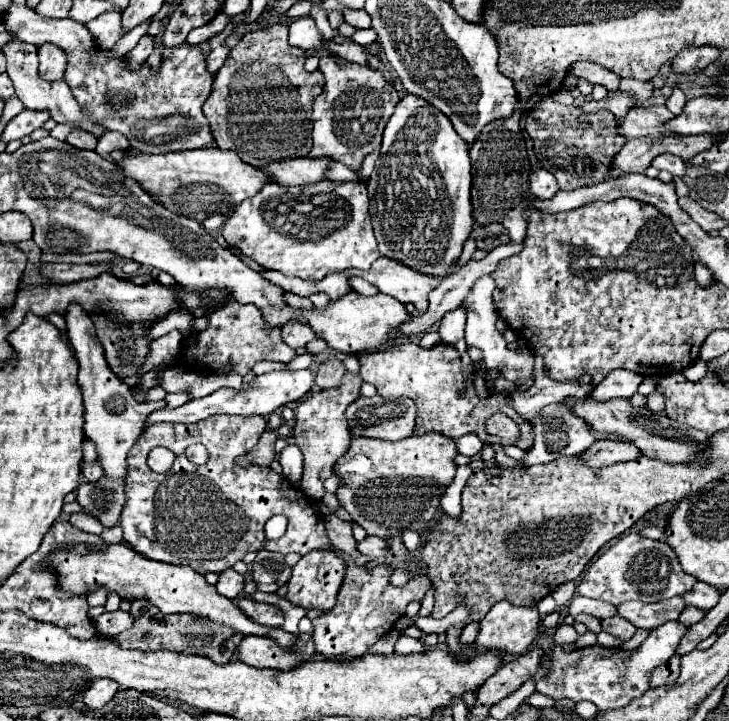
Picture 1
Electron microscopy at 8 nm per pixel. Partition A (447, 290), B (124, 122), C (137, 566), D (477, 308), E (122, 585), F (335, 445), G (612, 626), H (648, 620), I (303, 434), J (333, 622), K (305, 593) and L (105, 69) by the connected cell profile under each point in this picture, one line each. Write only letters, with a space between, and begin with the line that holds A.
A
B L
C E
D
F I
G
H
J
K

